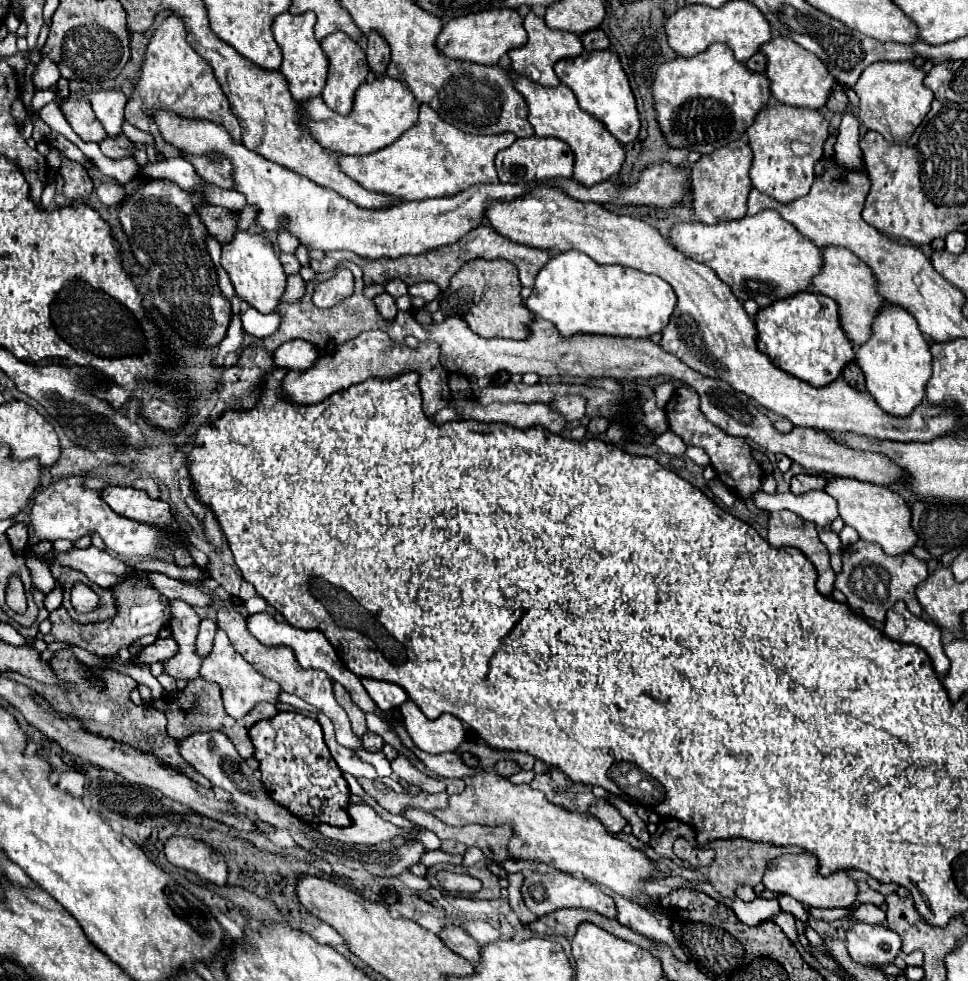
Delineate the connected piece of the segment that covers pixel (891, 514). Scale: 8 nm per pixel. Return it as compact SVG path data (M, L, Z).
M854 478L830 480L826 492L838 500L840 518L844 520L844 524L856 528L860 540L880 544L886 554L908 554L910 548L918 544L918 536L910 526L910 508L898 492Z

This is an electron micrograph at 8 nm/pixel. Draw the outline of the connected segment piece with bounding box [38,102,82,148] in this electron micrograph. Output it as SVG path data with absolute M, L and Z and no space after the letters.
M50 102L50 104L42 106L40 112L38 112L38 116L40 116L54 132L64 134L64 136L66 136L68 140L72 140L78 148L82 146L82 140L80 140L78 134L70 128L70 124L66 122L66 118L64 118L64 114L62 114L62 110L60 110L60 106L58 106L56 102Z

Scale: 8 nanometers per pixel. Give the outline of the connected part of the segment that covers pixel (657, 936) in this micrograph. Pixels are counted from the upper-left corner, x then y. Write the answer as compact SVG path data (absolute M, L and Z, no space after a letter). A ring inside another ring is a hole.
M614 894L614 900L618 904L618 922L628 926L630 930L634 930L636 934L642 934L646 938L650 938L652 942L656 944L666 944L668 948L672 948L672 954L688 964L688 956L684 954L682 946L678 946L678 940L672 932L672 922L666 918L656 918L652 912L648 912L646 908L642 908L642 904L638 902L632 902L632 900L626 900L622 896L616 896Z

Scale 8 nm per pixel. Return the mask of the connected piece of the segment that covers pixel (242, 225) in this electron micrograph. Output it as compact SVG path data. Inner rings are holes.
M244 208L240 214L238 214L238 228L240 230L250 230L250 226L256 224L256 208Z

